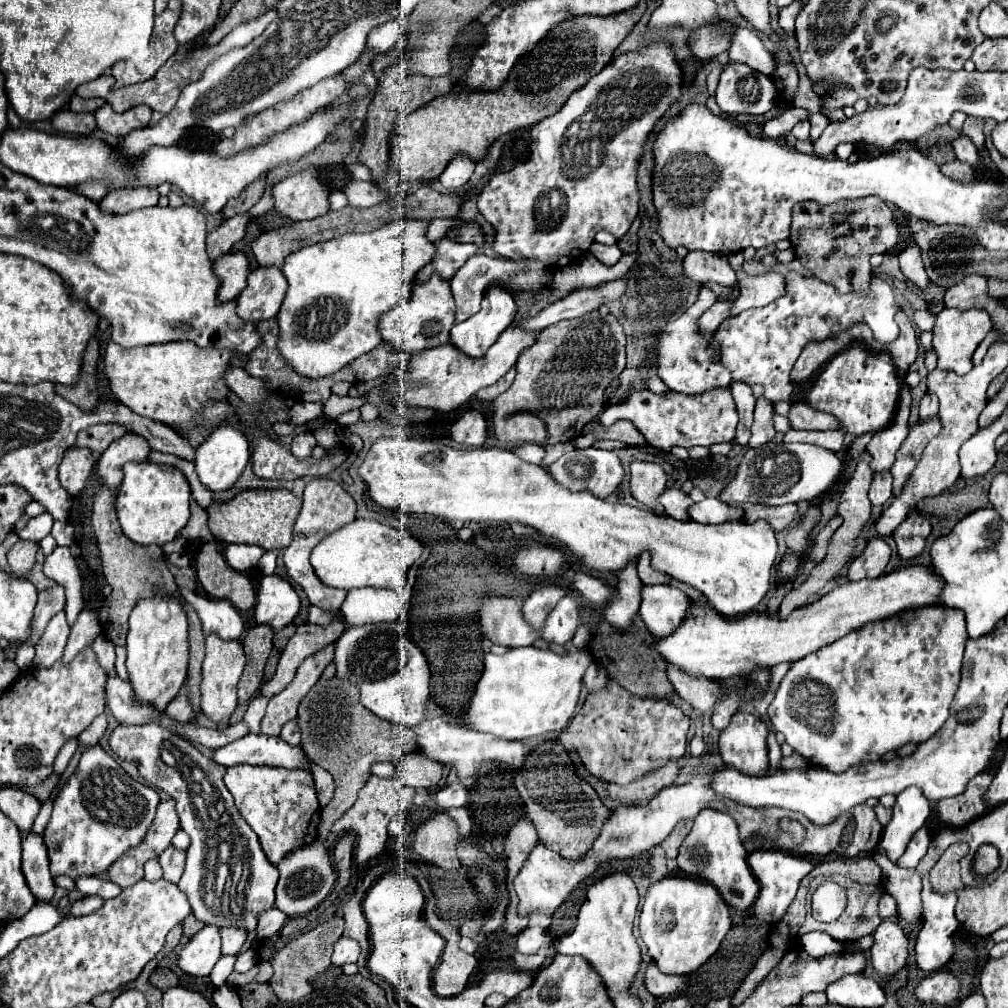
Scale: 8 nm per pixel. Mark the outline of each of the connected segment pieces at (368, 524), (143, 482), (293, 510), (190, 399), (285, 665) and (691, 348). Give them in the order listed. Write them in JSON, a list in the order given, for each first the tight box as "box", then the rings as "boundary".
[{"box":[310,520,422,588],"boundary":[[[354,520],[324,538],[312,550],[310,562],[318,578],[332,588],[396,588],[398,584],[406,584],[406,574],[420,554],[422,542],[408,532],[376,520]]]},{"box":[116,462,190,544],"boundary":[[[130,462],[116,494],[116,512],[124,534],[136,544],[166,544],[174,540],[190,520],[190,486],[174,466]]]},{"box":[206,488,302,550],"boundary":[[[248,488],[240,490],[232,500],[214,502],[206,508],[210,532],[226,544],[258,544],[266,550],[286,548],[290,544],[294,522],[302,510],[302,498],[296,498],[292,492],[264,490],[264,488]]]},{"box":[102,342,230,426],"boundary":[[[110,342],[102,358],[102,368],[112,394],[132,412],[164,424],[188,426],[190,418],[198,414],[198,406],[206,400],[226,398],[228,386],[222,374],[230,356],[230,350],[200,348],[194,342],[168,342],[138,348],[122,348]]]},{"box":[262,620,346,696],"boundary":[[[332,620],[326,626],[318,626],[318,624],[302,624],[296,628],[296,634],[288,640],[276,674],[270,682],[264,684],[262,688],[262,696],[276,696],[278,692],[282,692],[282,688],[294,678],[294,672],[298,668],[298,664],[308,658],[310,654],[322,650],[324,646],[336,642],[336,638],[346,630],[344,620]]]},{"box":[658,284,732,396],"boundary":[[[702,284],[698,292],[698,300],[674,322],[670,322],[662,332],[660,332],[660,344],[658,344],[658,376],[664,380],[664,384],[680,394],[686,396],[698,396],[704,392],[710,392],[714,388],[728,388],[732,378],[730,372],[716,360],[716,342],[714,340],[704,340],[698,334],[698,316],[708,310],[716,302],[716,294]]]}]

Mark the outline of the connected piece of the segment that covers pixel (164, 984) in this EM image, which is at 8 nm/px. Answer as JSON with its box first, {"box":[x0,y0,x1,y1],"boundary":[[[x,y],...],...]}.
{"box":[150,968,178,990],"boundary":[[[156,968],[152,972],[152,976],[150,976],[150,984],[160,988],[160,990],[166,990],[166,988],[178,984],[178,976],[172,970],[168,970],[168,968]]]}

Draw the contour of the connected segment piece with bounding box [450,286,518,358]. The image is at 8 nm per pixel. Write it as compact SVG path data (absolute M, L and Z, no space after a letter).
M490 286L490 290L486 290L484 294L484 300L482 300L482 308L478 314L474 314L472 318L456 324L452 330L450 330L450 340L452 344L462 350L464 354L472 356L472 358L480 358L486 354L486 350L498 340L498 336L514 322L516 318L516 312L518 312L518 306L516 306L516 300L514 296L510 294L510 290L502 290L502 286Z

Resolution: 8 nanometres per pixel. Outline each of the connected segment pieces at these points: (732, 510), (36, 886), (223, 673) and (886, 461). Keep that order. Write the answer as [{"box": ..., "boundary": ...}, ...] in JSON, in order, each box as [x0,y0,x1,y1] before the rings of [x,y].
[{"box":[688,498,744,524],"boundary":[[[704,498],[702,502],[692,504],[688,514],[690,514],[690,520],[700,522],[700,524],[722,524],[722,522],[744,518],[742,506],[722,504],[716,498]]]},{"box":[22,832,54,900],"boundary":[[[28,832],[22,838],[22,872],[28,882],[28,888],[38,900],[52,900],[54,880],[48,870],[48,852],[42,836]]]},{"box":[200,636,246,726],"boundary":[[[206,636],[206,658],[202,664],[202,684],[200,684],[200,692],[202,692],[200,708],[218,726],[226,726],[230,722],[234,708],[236,708],[236,702],[238,702],[236,700],[236,684],[242,676],[244,662],[246,662],[244,650],[238,640],[224,642],[218,636]]]},{"box":[866,384,910,472],"boundary":[[[904,384],[902,392],[900,392],[898,412],[896,412],[892,424],[888,428],[884,428],[882,432],[876,432],[866,448],[866,452],[872,456],[872,462],[870,462],[872,472],[882,472],[882,470],[892,468],[896,452],[900,450],[900,446],[908,434],[908,424],[906,424],[908,410],[910,410],[910,388]]]}]

